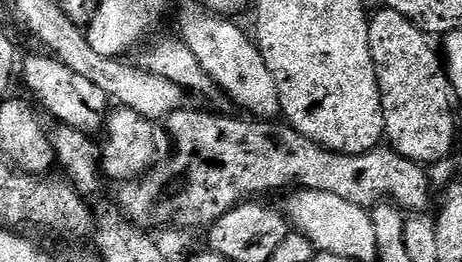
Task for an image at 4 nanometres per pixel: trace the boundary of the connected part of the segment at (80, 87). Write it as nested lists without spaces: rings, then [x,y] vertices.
[[[46,52],[41,53],[36,58],[28,59],[26,63],[23,61],[20,66],[20,82],[22,78],[23,84],[30,89],[29,97],[39,107],[42,105],[51,114],[49,117],[53,121],[62,122],[73,130],[91,136],[97,135],[97,130],[99,133],[105,127],[108,113],[108,99],[104,88],[96,88],[92,80],[72,72],[72,68],[65,66],[58,58]]]

